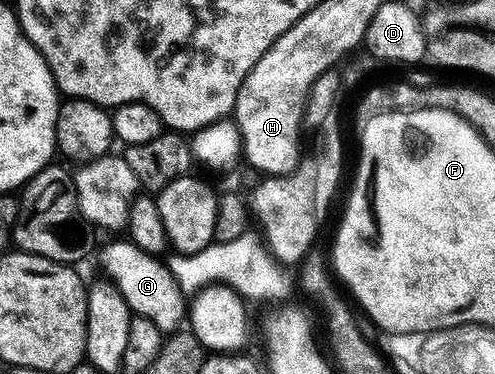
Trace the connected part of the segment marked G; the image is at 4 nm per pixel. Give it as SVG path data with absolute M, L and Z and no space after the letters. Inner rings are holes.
M109 242L101 250L101 266L105 269L104 277L108 279L118 292L127 300L130 311L136 317L151 320L155 328L163 332L173 332L184 321L187 304L181 293L175 276L168 265L160 257L143 252L134 242Z

